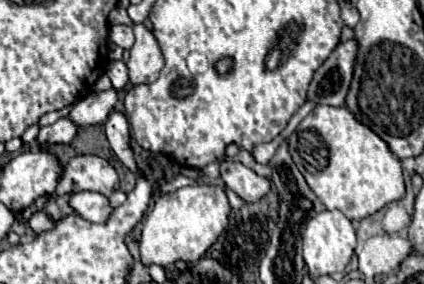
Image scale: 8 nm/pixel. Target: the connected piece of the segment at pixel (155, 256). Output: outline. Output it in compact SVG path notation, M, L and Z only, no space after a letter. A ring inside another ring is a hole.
M184 186L172 194L160 196L142 224L142 238L138 242L142 264L146 268L152 264L168 268L178 260L198 262L226 228L228 214L230 204L226 192L216 186Z

